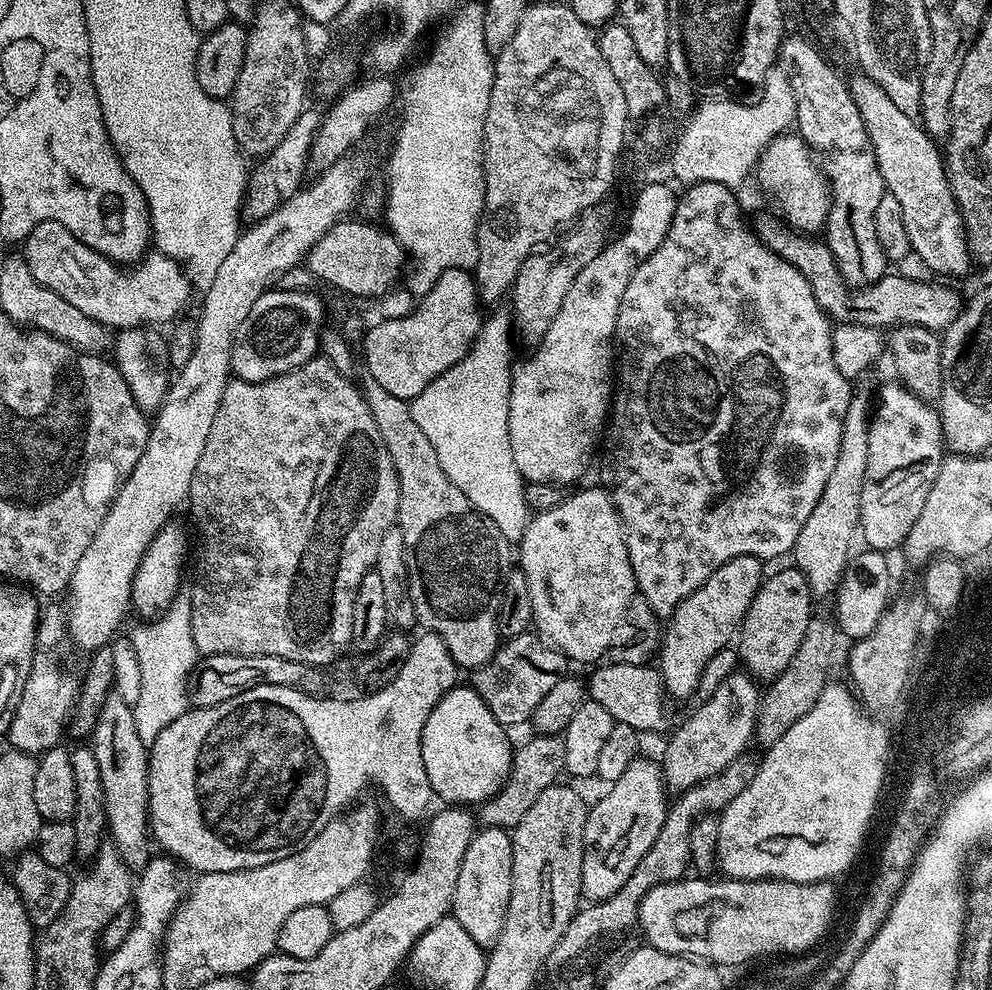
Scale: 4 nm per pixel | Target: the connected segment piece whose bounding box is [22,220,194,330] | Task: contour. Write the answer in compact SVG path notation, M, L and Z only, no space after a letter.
M37 220L29 228L32 229L24 240L22 255L30 266L30 274L42 286L54 290L54 294L62 294L70 306L78 306L82 314L109 330L171 325L194 291L183 266L161 252L149 251L135 266L118 267L116 261L74 238L56 220Z

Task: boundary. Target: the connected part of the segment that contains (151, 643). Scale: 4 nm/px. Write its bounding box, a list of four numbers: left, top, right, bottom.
[130,591,198,746]

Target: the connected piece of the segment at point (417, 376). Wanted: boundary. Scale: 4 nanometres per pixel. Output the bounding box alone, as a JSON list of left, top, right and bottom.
[362,268,482,402]

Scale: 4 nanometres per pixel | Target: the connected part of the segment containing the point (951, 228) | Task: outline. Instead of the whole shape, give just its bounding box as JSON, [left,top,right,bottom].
[847,74,970,276]

